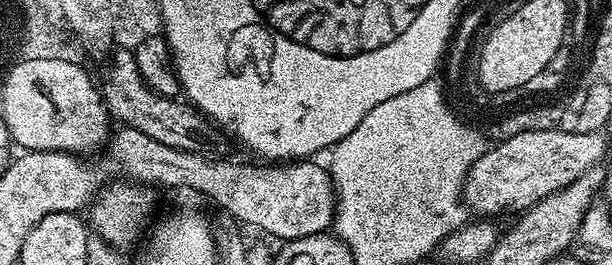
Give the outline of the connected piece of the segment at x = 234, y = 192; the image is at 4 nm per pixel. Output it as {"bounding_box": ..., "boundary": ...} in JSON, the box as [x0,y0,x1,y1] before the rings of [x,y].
{"bounding_box":[210,162,336,242],"boundary":[[[295,162],[241,165],[234,182],[227,187],[214,184],[210,194],[237,223],[260,228],[282,242],[325,232],[336,215],[336,185],[325,165]]]}

